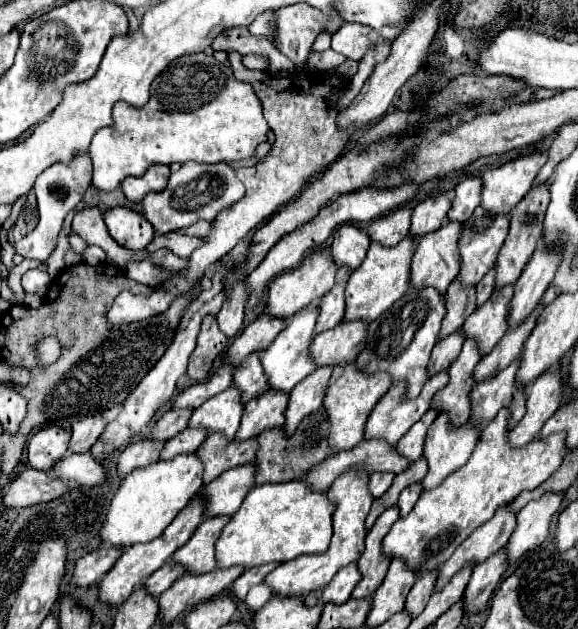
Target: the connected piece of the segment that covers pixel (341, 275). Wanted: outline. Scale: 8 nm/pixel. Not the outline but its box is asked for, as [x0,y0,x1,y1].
[315,268,351,334]

